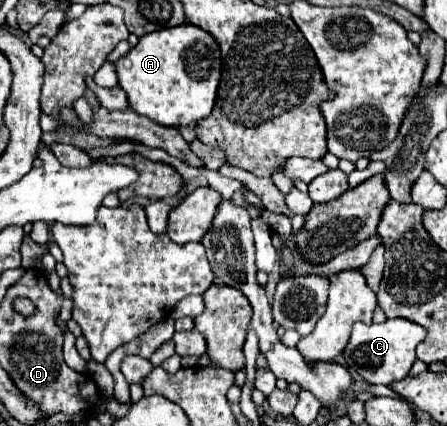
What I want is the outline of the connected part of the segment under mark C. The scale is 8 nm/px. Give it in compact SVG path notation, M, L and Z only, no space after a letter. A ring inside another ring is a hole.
M404 318L386 320L382 324L362 324L356 322L352 328L352 336L348 346L344 348L346 368L358 372L368 384L392 384L408 376L414 360L416 360L416 346L424 340L426 330L418 324L412 324Z

